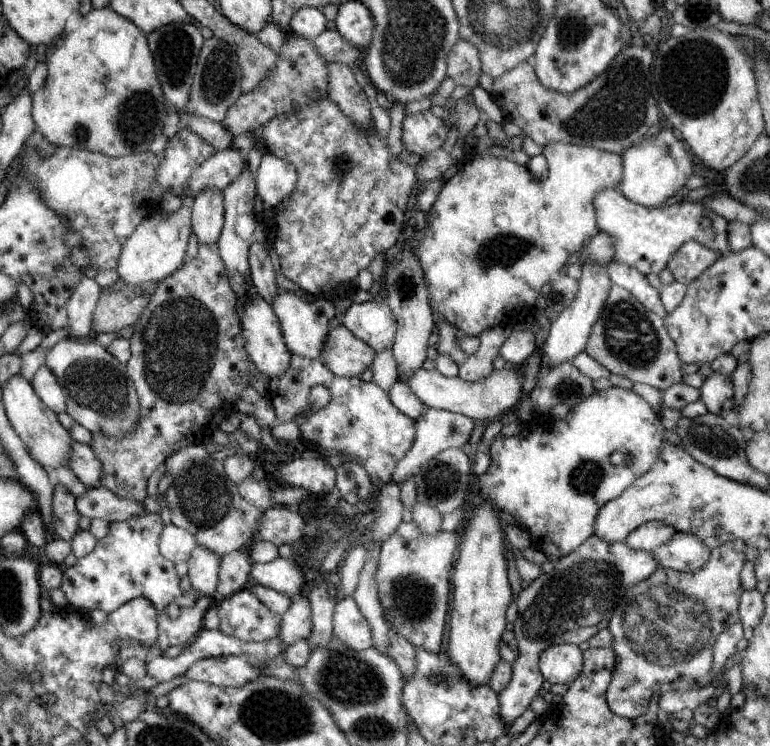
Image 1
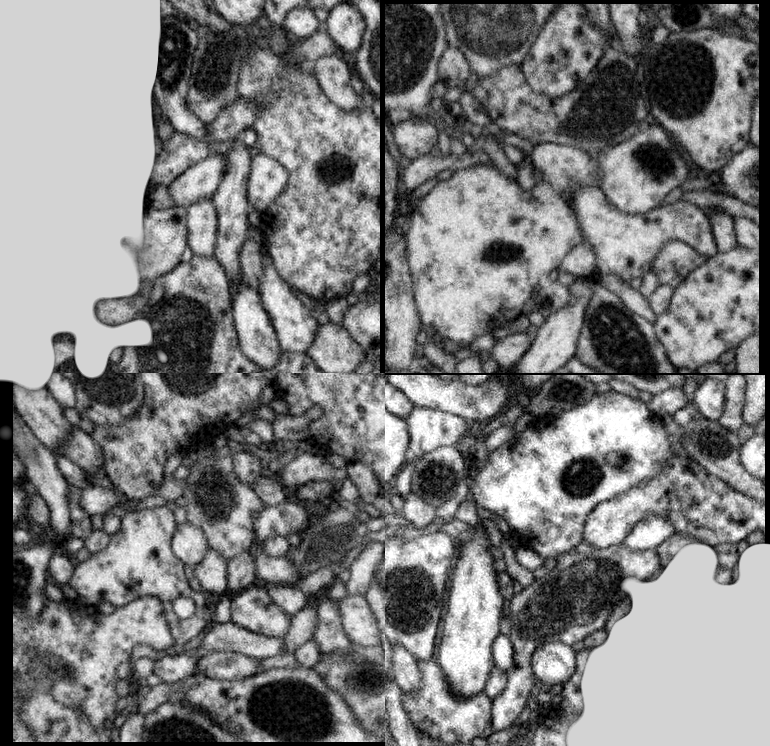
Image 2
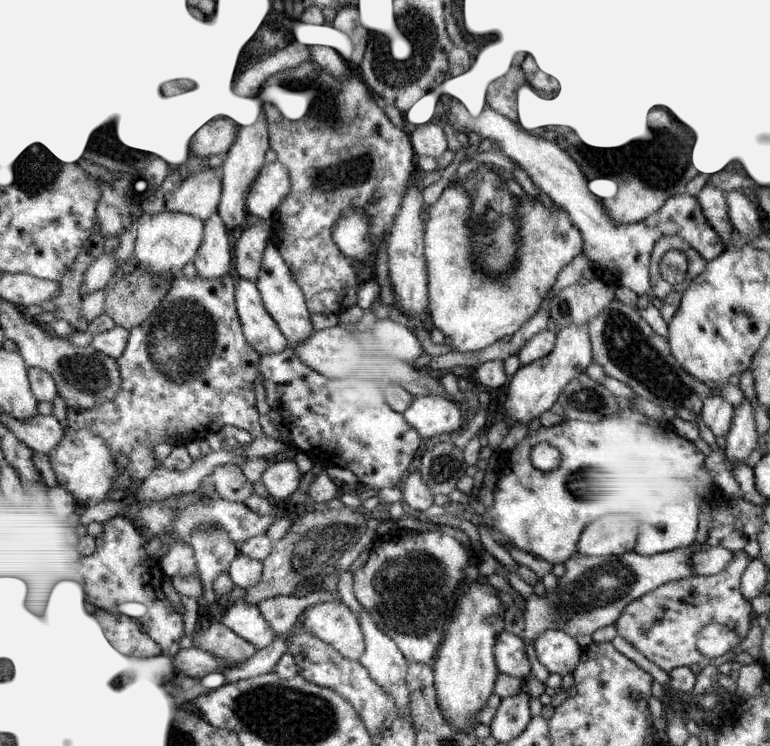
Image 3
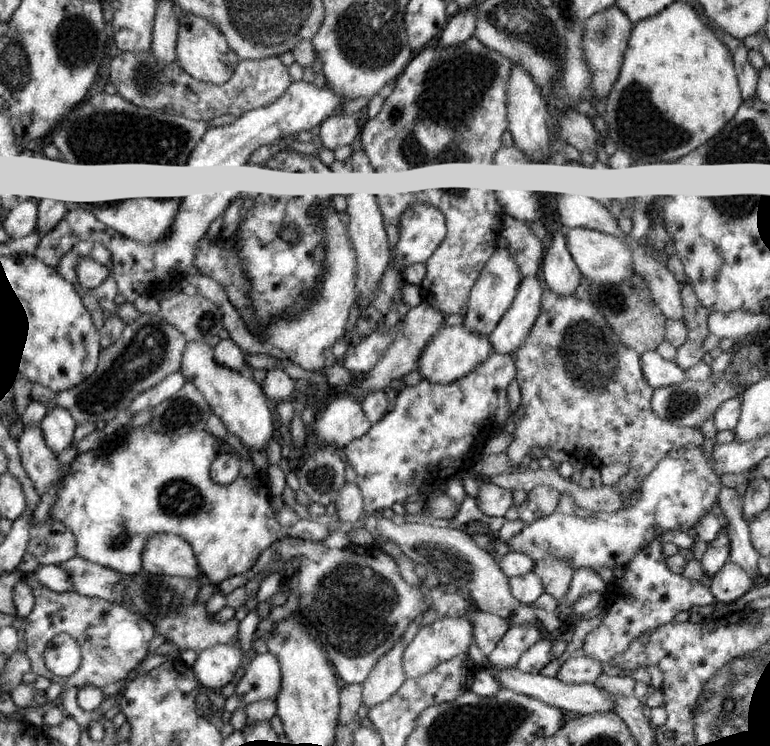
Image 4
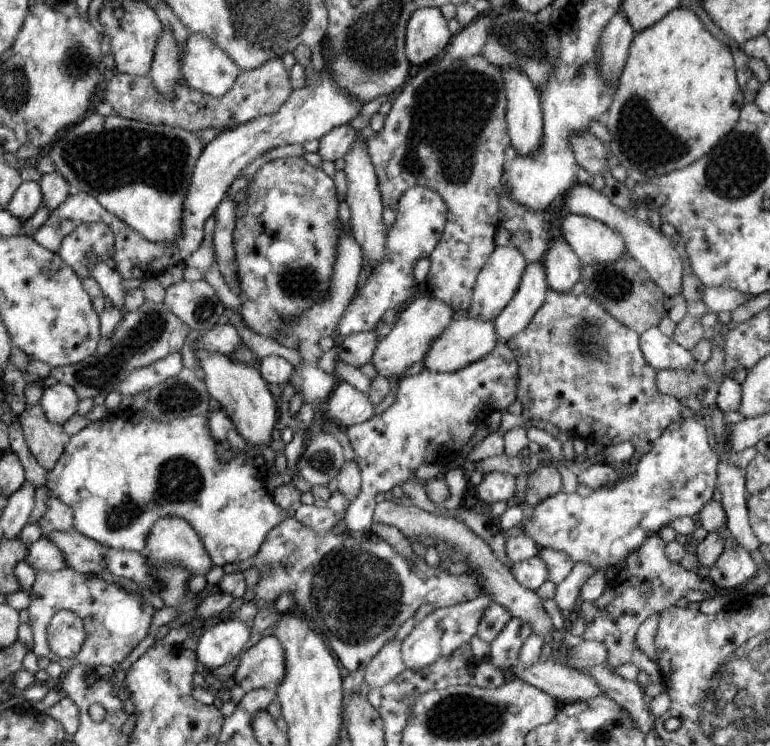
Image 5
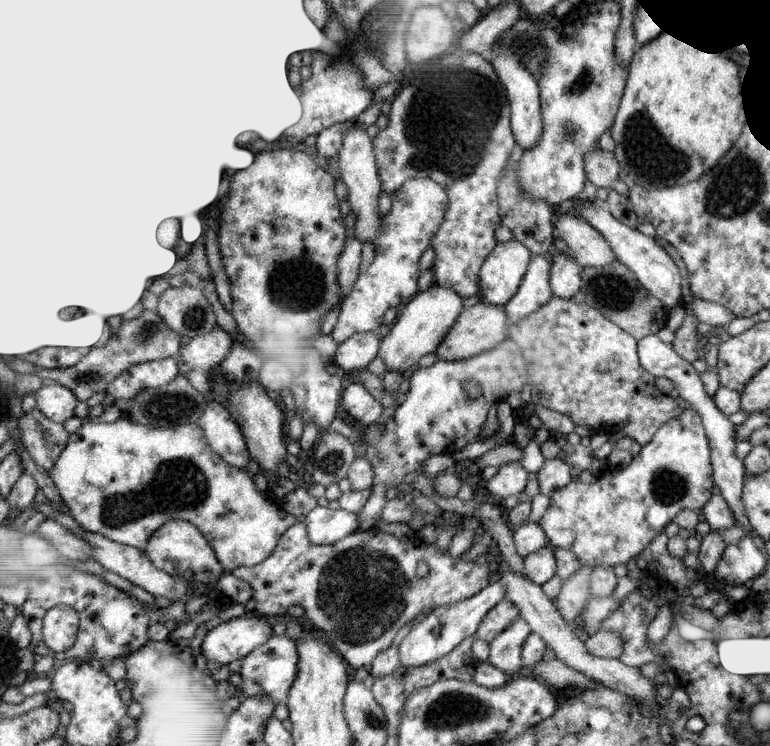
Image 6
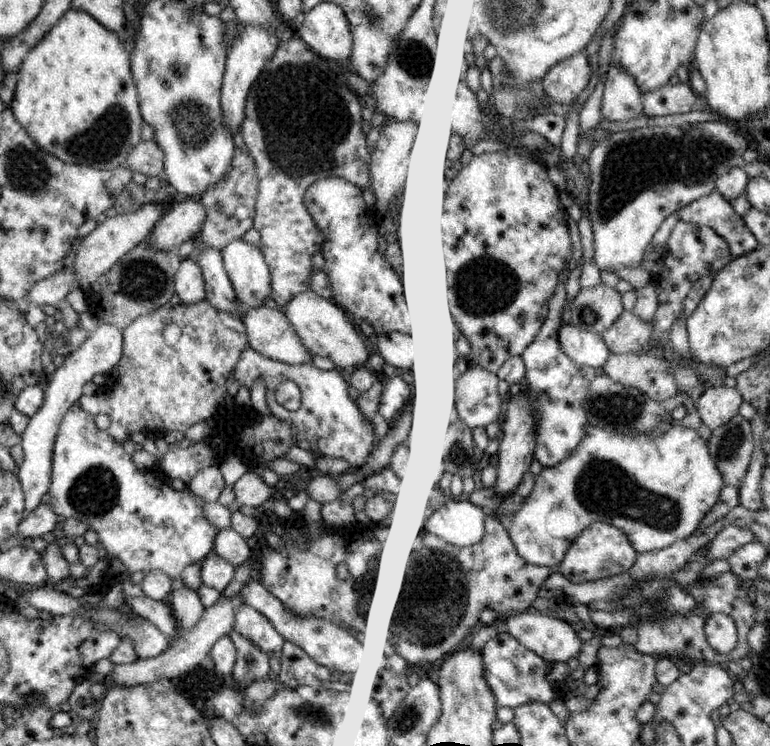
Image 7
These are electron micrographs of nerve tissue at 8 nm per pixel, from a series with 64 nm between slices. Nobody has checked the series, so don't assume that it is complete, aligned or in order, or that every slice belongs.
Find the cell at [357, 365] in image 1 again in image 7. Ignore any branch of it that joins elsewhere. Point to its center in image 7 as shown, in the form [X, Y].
[267, 331]

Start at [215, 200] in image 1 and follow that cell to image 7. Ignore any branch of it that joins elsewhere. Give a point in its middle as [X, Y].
[189, 285]

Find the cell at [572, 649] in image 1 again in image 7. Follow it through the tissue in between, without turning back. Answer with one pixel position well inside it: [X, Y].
[551, 639]

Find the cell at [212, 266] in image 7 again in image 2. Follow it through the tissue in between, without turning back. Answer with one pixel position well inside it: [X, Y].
[257, 339]

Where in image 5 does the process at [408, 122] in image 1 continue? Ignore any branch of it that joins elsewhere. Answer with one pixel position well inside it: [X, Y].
[335, 144]

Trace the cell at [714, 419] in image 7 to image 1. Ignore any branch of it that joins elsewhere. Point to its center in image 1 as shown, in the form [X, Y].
[717, 393]

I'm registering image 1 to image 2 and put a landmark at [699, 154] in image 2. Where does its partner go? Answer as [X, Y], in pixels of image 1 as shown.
[711, 151]

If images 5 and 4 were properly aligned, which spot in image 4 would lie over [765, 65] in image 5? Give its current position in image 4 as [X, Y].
[765, 60]

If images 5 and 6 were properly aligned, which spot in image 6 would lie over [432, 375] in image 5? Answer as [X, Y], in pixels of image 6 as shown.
[439, 367]

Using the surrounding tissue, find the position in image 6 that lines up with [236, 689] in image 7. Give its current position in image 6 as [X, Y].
[518, 685]

